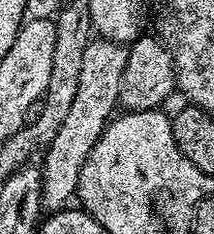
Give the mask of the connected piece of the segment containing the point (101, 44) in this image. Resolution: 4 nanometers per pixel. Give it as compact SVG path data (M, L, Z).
M103 37L90 42L79 71L79 88L75 91L75 101L63 119L59 132L55 132L55 140L51 140L51 144L43 151L45 162L40 163L42 211L64 210L74 201L79 172L83 172L83 164L91 148L95 148L101 133L114 117L113 109L118 109L128 55L128 49L120 42L109 42Z

